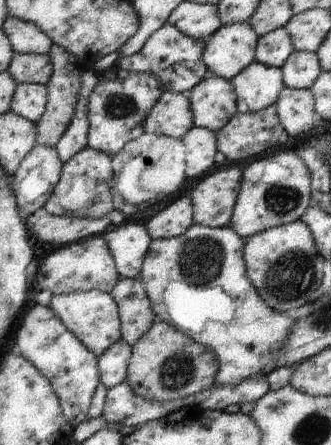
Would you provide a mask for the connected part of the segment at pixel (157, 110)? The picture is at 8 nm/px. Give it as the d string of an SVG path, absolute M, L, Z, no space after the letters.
M163 92L144 122L147 134L162 134L181 140L194 127L187 93Z

